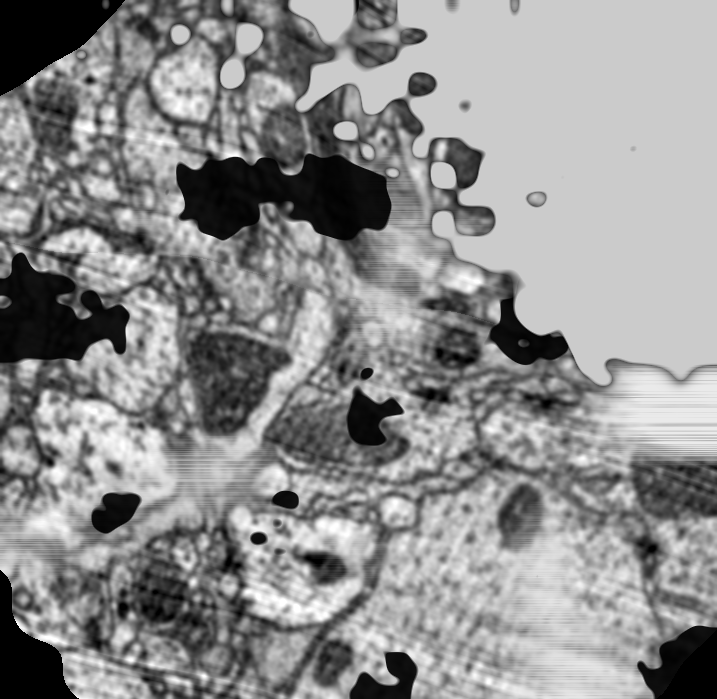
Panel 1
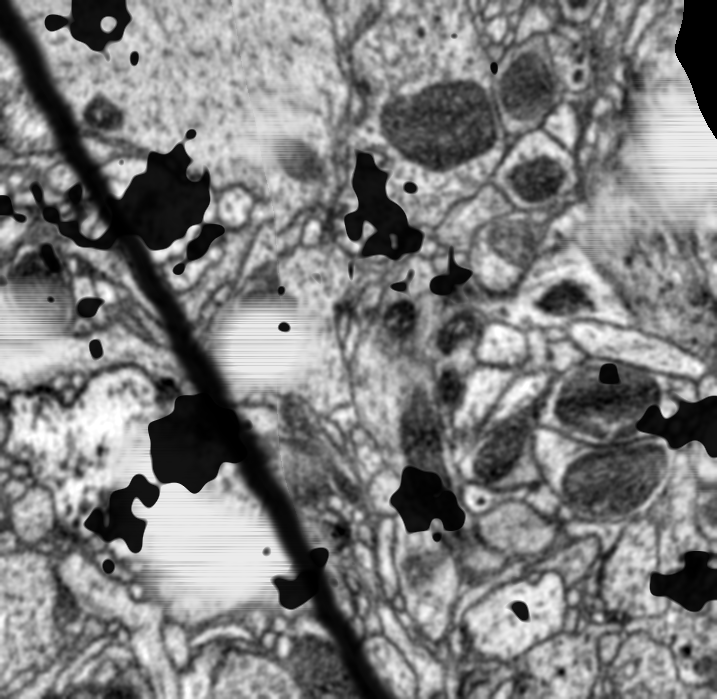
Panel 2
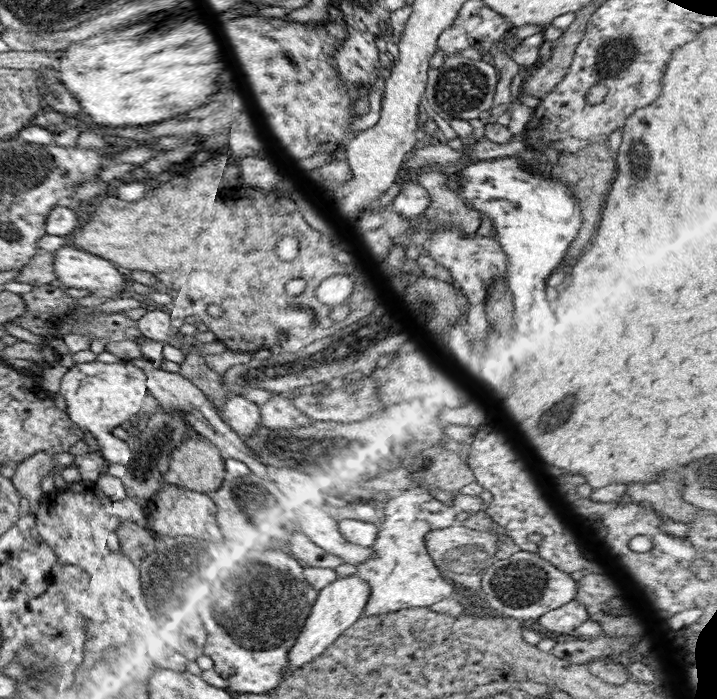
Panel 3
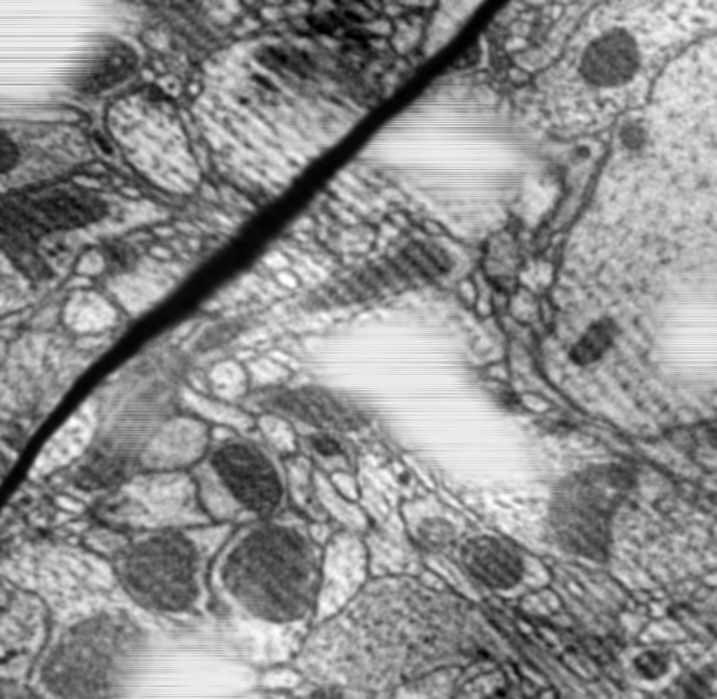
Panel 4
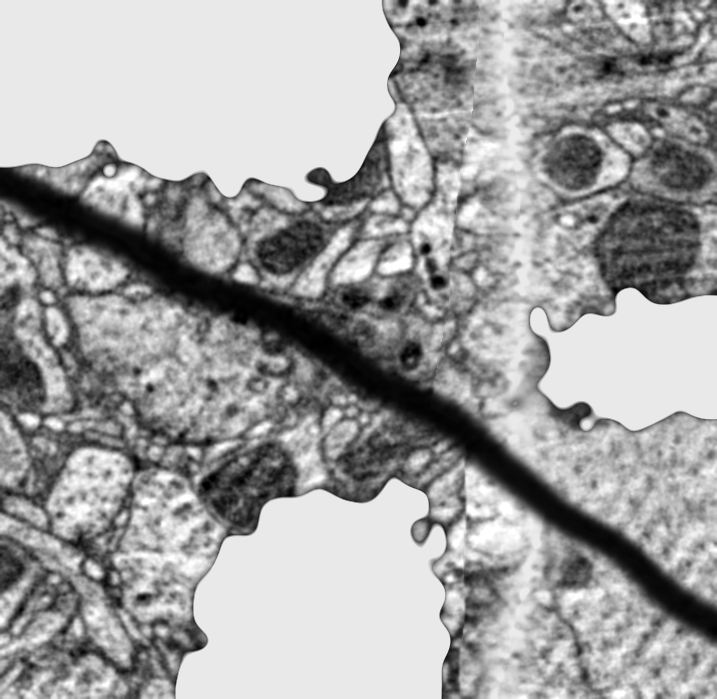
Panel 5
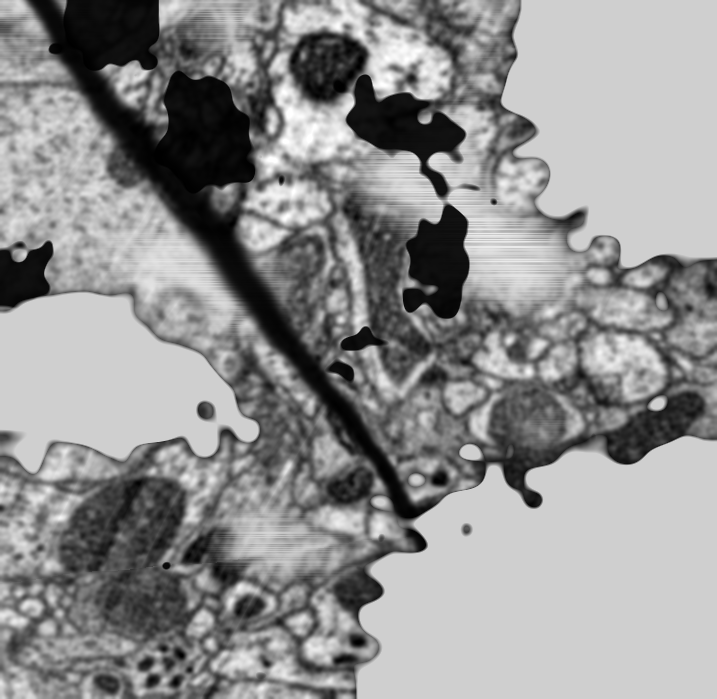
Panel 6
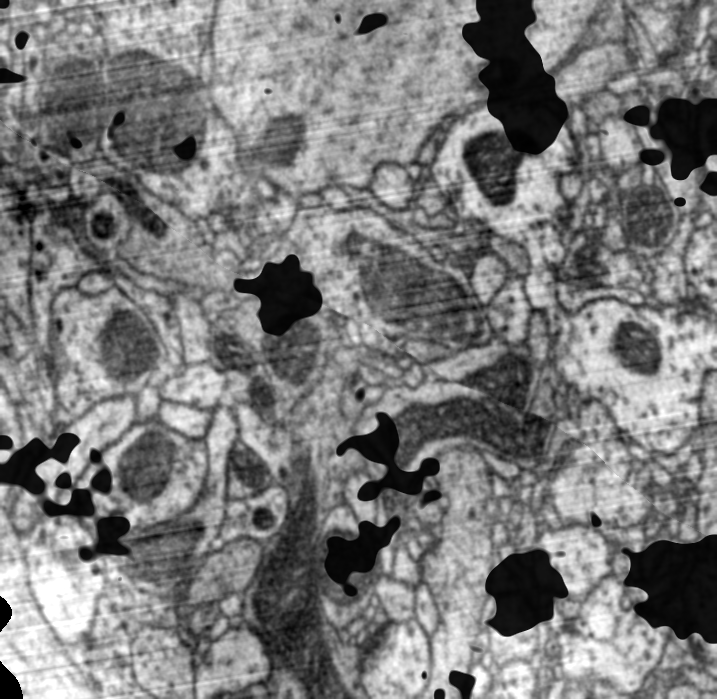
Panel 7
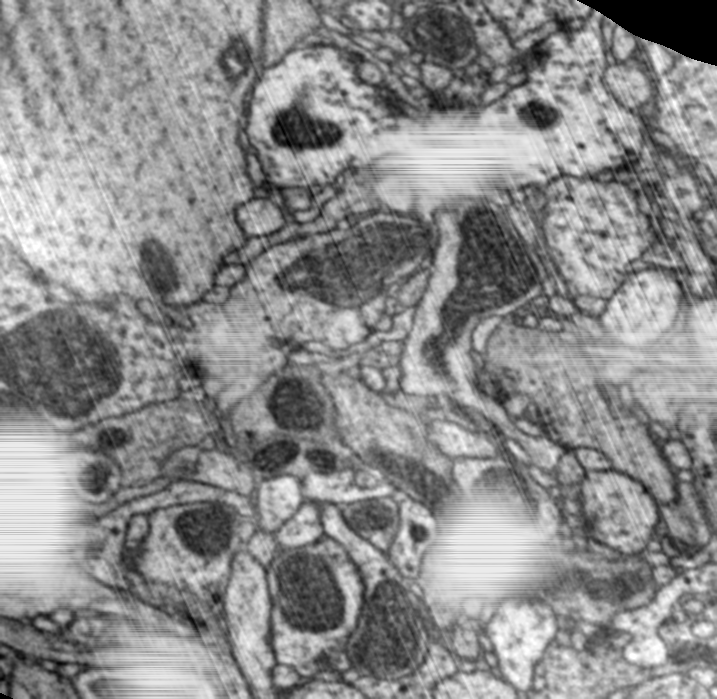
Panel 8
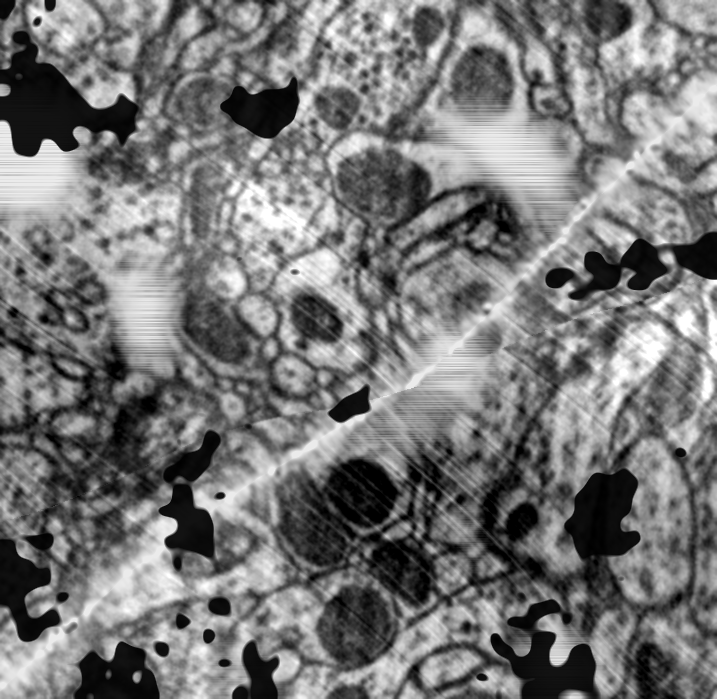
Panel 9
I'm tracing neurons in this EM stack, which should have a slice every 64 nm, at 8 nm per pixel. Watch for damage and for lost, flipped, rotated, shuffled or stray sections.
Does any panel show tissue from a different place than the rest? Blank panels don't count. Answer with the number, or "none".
9

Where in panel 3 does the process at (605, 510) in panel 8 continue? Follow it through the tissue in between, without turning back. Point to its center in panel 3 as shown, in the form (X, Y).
(79, 269)

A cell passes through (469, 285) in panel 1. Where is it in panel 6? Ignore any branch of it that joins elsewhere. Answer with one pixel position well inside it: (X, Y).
(390, 527)

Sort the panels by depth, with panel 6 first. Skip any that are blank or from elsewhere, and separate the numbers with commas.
6, 7, 8, 1, 2, 5, 3, 4

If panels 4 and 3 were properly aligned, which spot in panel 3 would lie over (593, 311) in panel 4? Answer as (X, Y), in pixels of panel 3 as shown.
(569, 368)

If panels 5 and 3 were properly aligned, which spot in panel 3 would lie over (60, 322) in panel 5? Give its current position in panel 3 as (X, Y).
(61, 225)

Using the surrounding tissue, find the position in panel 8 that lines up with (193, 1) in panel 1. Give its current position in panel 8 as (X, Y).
(648, 578)

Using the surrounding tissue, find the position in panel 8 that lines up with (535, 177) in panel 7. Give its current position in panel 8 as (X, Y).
(340, 99)

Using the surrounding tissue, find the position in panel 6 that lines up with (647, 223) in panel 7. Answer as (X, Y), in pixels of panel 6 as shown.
(202, 38)

